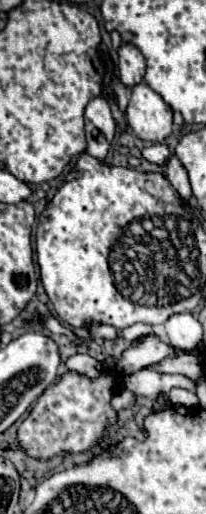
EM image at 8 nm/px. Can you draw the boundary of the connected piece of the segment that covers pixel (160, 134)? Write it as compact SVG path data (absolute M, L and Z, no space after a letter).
M146 84L132 88L126 114L134 134L142 140L164 142L164 138L172 132L172 108Z

